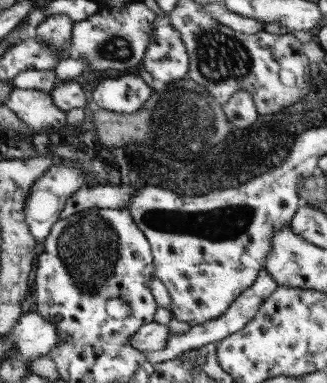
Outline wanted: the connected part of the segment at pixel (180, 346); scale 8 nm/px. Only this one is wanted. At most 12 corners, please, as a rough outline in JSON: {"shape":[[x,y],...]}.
{"shape":[[261,269],[215,319],[169,333],[150,365],[239,332],[277,284]]}

